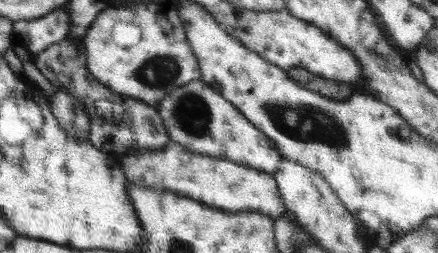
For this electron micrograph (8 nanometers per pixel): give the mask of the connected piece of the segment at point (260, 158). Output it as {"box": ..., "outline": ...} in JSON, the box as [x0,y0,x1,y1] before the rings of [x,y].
{"box":[157,80,283,174],"outline":[[[201,80],[191,81],[171,91],[157,106],[157,112],[163,118],[163,126],[167,129],[170,142],[181,145],[187,152],[234,161],[239,165],[267,174],[275,173],[283,158],[271,139],[268,139],[260,129],[257,129],[230,101],[227,101],[219,92],[211,89],[211,86],[207,86]]]}

